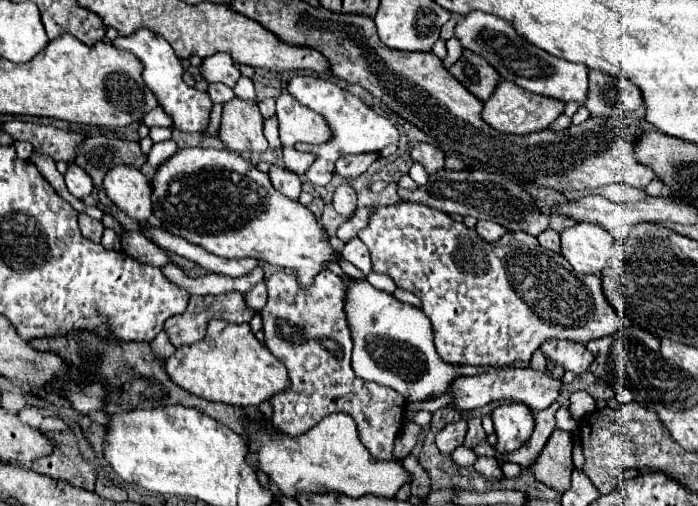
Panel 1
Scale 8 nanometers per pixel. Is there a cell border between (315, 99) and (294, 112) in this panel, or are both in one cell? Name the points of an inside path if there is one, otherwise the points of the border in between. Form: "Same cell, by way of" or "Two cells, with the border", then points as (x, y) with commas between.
Two cells, with the border (286, 86), (290, 95), (295, 97), (295, 100), (312, 109), (312, 111), (322, 114), (326, 118), (327, 124), (329, 124)

